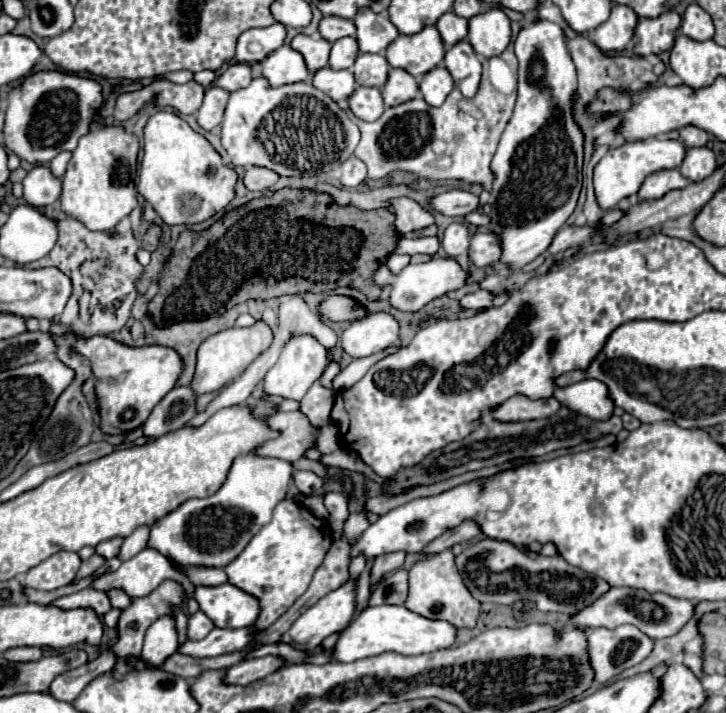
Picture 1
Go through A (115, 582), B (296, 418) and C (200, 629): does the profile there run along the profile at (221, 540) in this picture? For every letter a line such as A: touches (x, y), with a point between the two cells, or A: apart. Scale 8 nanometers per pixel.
A: touches (161, 553)
B: touches (272, 456)
C: apart

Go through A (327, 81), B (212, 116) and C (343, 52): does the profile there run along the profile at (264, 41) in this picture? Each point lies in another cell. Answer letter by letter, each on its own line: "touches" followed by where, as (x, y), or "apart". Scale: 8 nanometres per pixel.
A: apart
B: apart
C: apart

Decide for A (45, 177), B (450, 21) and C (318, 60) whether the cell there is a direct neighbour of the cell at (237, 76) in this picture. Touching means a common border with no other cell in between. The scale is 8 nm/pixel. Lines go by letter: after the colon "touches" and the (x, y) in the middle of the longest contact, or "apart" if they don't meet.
A: apart
B: apart
C: apart

